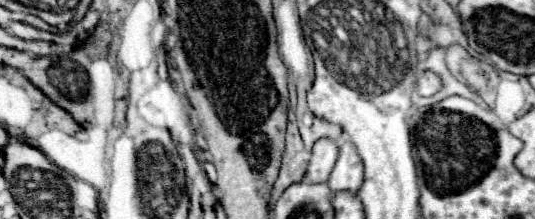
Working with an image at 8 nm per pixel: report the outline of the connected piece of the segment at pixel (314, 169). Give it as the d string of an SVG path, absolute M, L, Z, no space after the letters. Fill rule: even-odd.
M320 139L312 149L312 159L304 179L308 183L326 183L334 169L336 157L338 157L338 145L330 139Z

